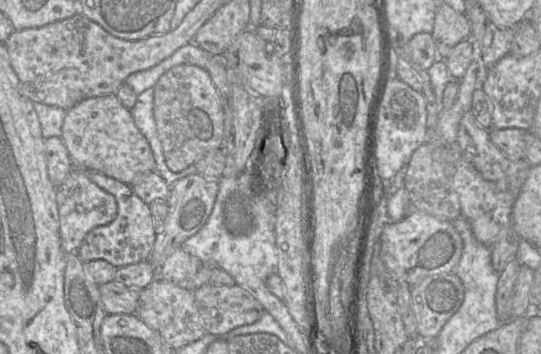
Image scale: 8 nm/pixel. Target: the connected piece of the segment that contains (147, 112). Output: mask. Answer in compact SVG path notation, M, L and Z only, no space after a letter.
M149 88L137 95L137 101L130 111L136 127L146 138L151 148L155 160L155 172L171 187L176 181L188 175L196 174L197 169L194 165L190 165L181 172L173 172L168 168L165 162L162 144L158 137L153 108L154 89Z

